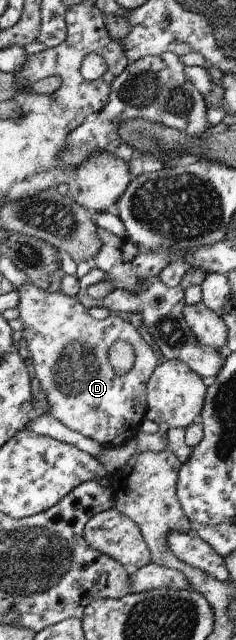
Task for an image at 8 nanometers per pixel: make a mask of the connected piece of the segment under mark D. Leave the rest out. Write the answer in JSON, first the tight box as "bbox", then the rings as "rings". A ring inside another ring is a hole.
{"bbox":[16,281,159,447],"rings":[[[26,281],[16,293],[21,332],[28,343],[26,353],[32,358],[36,378],[49,401],[50,415],[104,447],[134,440],[147,412],[147,383],[159,366],[150,345],[130,321],[112,314],[103,320],[92,318],[77,296],[44,291],[32,281]],[[118,340],[134,348],[134,365],[124,375],[118,375],[108,359],[109,349]]]}

